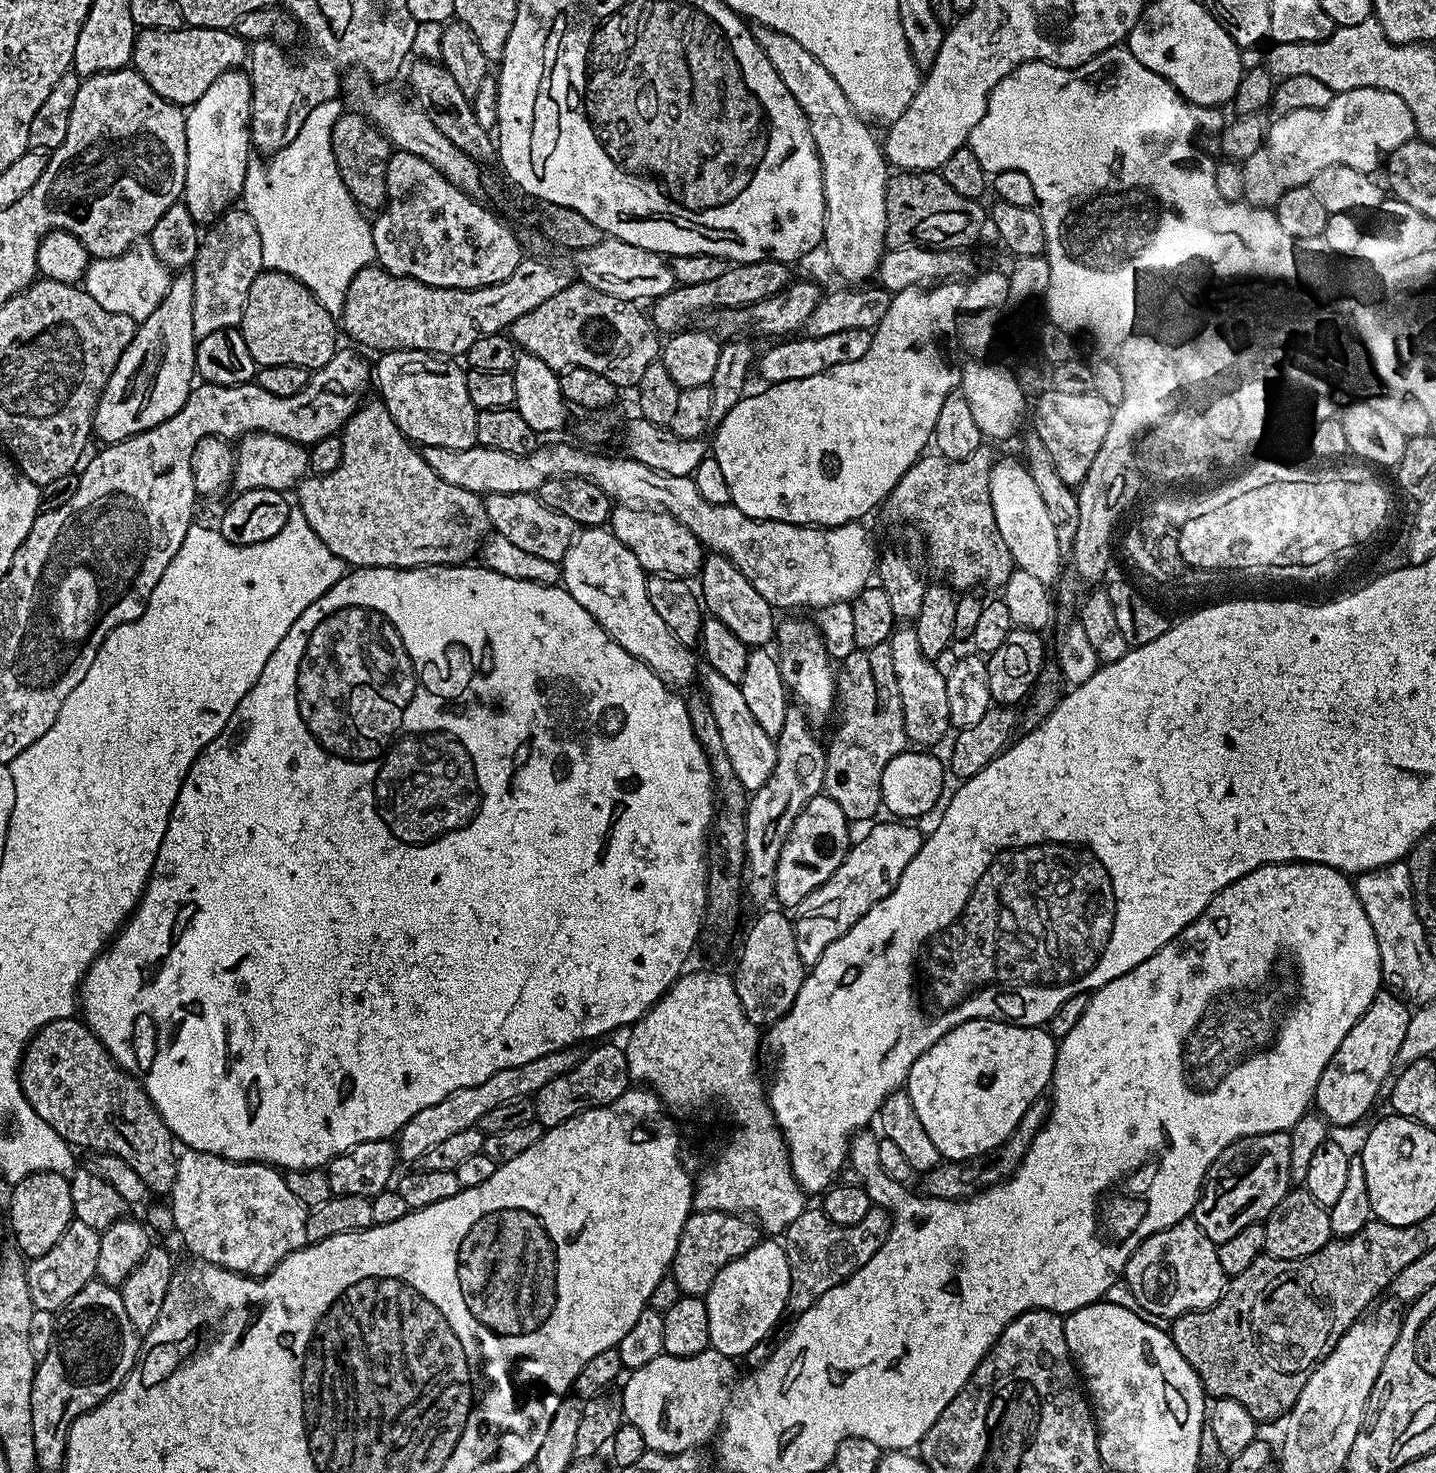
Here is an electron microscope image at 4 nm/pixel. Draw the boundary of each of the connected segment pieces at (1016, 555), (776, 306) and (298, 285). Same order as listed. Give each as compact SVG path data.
M997 459L990 474L990 502L994 510L994 522L998 522L1000 540L1006 542L1006 550L1010 550L1012 563L1017 569L1049 586L1060 576L1060 556L1062 550L1058 546L1058 537L1054 534L1054 526L1050 513L1042 503L1042 494L1038 494L1038 486L1034 478L1030 478L1028 469L1019 459Z
M800 280L789 283L777 296L754 302L745 308L718 308L707 313L707 327L720 338L740 338L748 331L757 332L760 336L776 336L772 338L788 338L799 333L810 322L810 314L814 314L822 295L822 289L812 280Z
M265 270L257 274L250 286L248 305L238 327L242 338L246 338L250 358L260 368L293 364L315 370L326 366L338 350L338 324L332 320L335 320L333 313L326 311L302 282L281 272Z

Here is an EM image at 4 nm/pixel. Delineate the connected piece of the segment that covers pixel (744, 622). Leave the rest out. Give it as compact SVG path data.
M705 555L704 565L698 573L699 580L698 592L702 597L703 607L711 615L726 622L726 626L730 626L730 630L734 630L734 634L738 634L738 638L742 638L744 644L764 646L769 643L768 639L771 641L775 637L778 620L777 617L772 617L774 615L772 604L766 602L766 598L762 598L762 594L754 590L754 586L750 586L746 574L737 570L734 562L730 562L727 556Z

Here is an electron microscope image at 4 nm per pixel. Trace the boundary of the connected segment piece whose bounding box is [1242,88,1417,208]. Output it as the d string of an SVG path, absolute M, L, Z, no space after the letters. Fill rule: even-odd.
M1355 88L1354 90L1346 90L1333 95L1332 101L1326 106L1322 106L1318 110L1290 110L1283 114L1277 115L1268 125L1268 133L1262 142L1262 146L1258 146L1258 150L1254 150L1254 154L1250 154L1250 158L1243 161L1244 177L1246 178L1246 190L1244 191L1244 200L1249 204L1255 204L1258 208L1272 208L1282 198L1282 194L1289 193L1298 186L1309 186L1316 179L1318 174L1322 174L1322 170L1329 169L1330 166L1350 166L1350 170L1362 170L1369 174L1375 173L1376 167L1383 165L1387 161L1388 155L1394 150L1398 150L1398 146L1402 146L1406 142L1417 139L1416 123L1414 122L1414 114L1410 114L1410 106L1406 106L1406 102L1402 102L1402 98L1398 98L1398 94L1390 94L1390 90L1382 90L1381 88Z

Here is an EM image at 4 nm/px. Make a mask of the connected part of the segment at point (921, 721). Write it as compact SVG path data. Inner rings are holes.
M897 626L888 641L890 658L894 658L894 678L902 698L902 718L909 741L916 746L932 746L940 736L939 724L949 723L950 706L946 706L946 682L938 674L935 660L927 660L918 647L915 627Z

